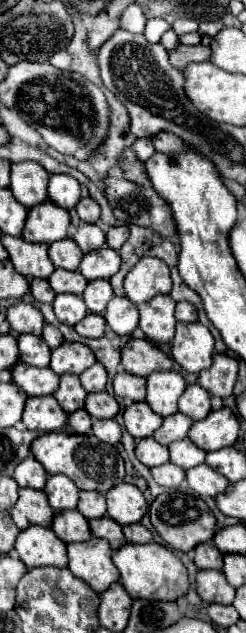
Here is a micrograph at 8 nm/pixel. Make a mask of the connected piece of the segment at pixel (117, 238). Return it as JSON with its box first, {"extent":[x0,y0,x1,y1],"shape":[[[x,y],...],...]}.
{"extent":[106,226,128,250],"shape":[[[114,226],[106,234],[106,244],[114,250],[120,250],[126,240],[128,240],[128,226]]]}

